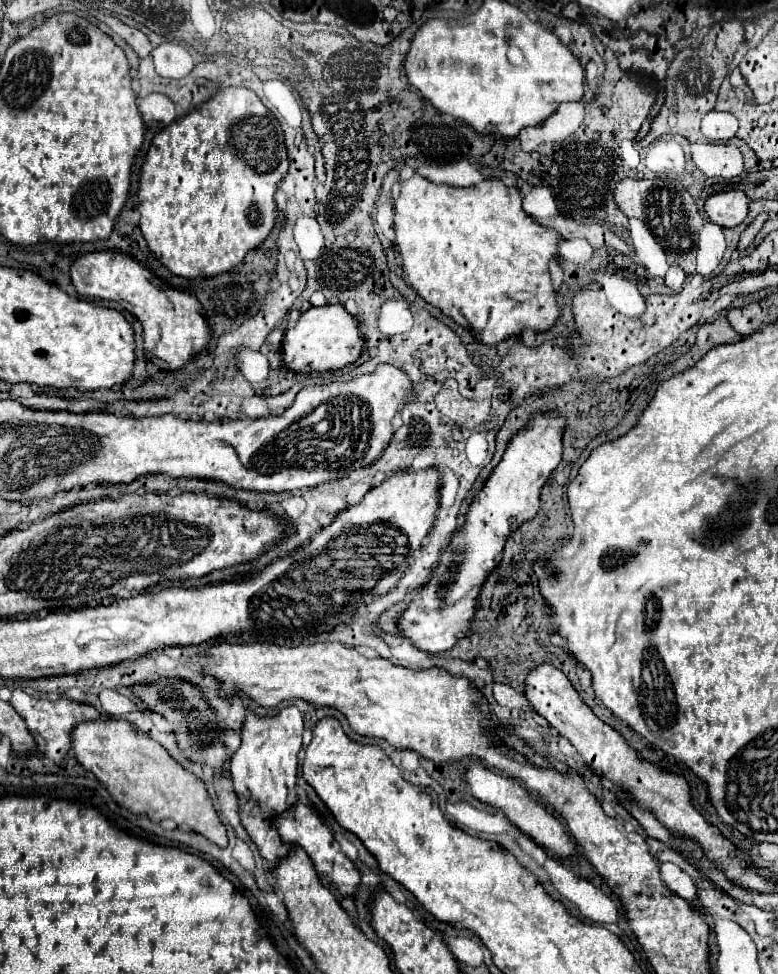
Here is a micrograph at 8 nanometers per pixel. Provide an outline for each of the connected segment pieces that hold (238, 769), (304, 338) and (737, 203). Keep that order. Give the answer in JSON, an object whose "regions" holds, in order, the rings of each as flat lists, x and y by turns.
{"regions":[[[297,707,281,711,279,717,259,719,255,715,247,715,241,733,241,747,231,757,231,777,239,799,241,825,249,833,251,841,257,845,269,873,271,873,271,863,287,855,287,845,273,829,273,821,275,817,281,815,281,811,289,811,299,801,297,753,301,749,301,735,303,735,303,717,297,711]],[[323,305,303,311,291,327,287,327,281,343,283,363,287,369,297,373,309,371,331,371,353,363,363,351,363,337,359,335,357,321,345,311,343,305]],[[739,189,723,191,707,197,703,209,711,223,717,223,721,227,737,227,747,217,749,199]]]}

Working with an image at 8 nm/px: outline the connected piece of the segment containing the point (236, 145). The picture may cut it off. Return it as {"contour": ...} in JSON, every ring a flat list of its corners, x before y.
{"contour":[[221,89,193,113,175,119,153,137,139,173,139,229,155,259,185,279,215,277,235,269,247,251,259,247,273,229,277,219,273,193,287,169,283,129,251,89]]}

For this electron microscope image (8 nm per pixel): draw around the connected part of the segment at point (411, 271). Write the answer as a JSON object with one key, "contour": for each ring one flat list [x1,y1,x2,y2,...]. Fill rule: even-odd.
{"contour":[[413,173,411,179,401,179,401,189,399,189,399,197,393,203,395,209,395,245,397,251,401,255,401,265,403,265,403,281,417,291,419,297,423,297,427,303,431,303,433,307,441,309,443,315,451,317,455,323,469,327,475,337,485,343,485,345,497,345,499,341,511,337,511,335,519,335,525,329,533,329,533,331,543,331,553,327,553,323,559,317,559,307,557,307,557,293,555,287,551,283,549,277,549,265,557,261,557,245,561,241,561,235,553,229,545,229,543,225,539,225,537,221,533,221,521,207,521,197,519,197,519,189,517,187,507,187,503,185,503,181,499,179,483,179,477,185,471,187,451,187,445,183,433,183,425,177,421,177,419,173]]}

